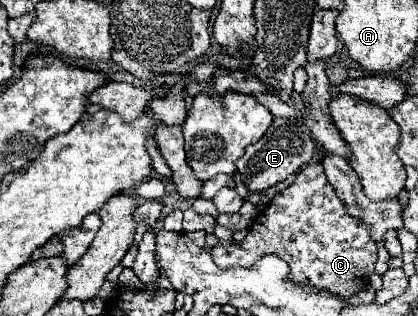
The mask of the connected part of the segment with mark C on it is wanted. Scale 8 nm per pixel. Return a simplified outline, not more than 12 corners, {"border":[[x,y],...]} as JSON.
{"border":[[307,164],[217,266],[263,254],[289,280],[357,296],[375,272],[369,226]]}

